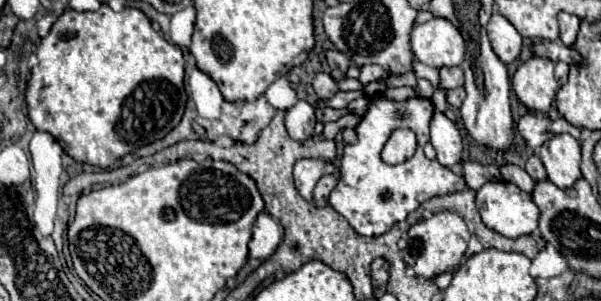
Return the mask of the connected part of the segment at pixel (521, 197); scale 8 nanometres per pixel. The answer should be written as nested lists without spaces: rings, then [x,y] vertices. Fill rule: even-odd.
[[[486,182],[476,194],[476,206],[480,210],[482,222],[490,230],[494,230],[494,232],[498,232],[498,234],[502,234],[506,238],[520,238],[520,236],[532,234],[538,228],[540,210],[536,208],[532,196],[522,192],[512,182]]]

